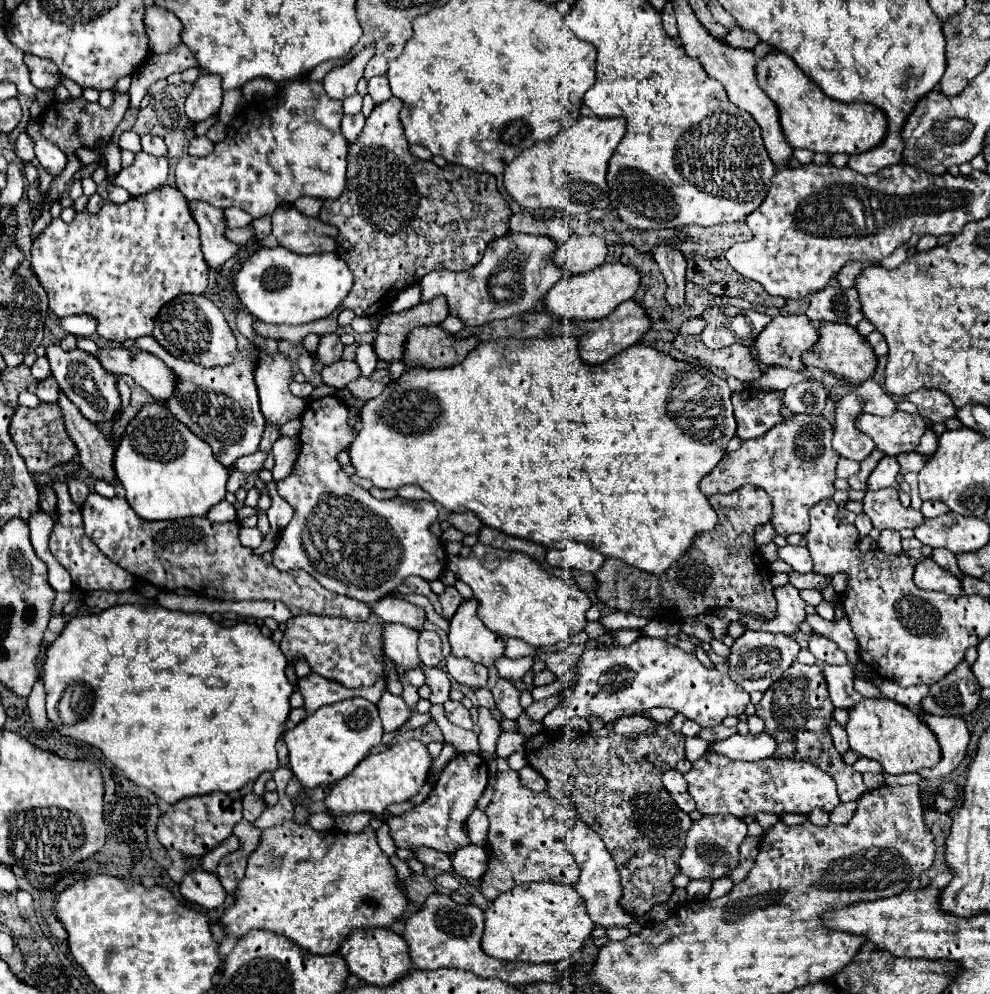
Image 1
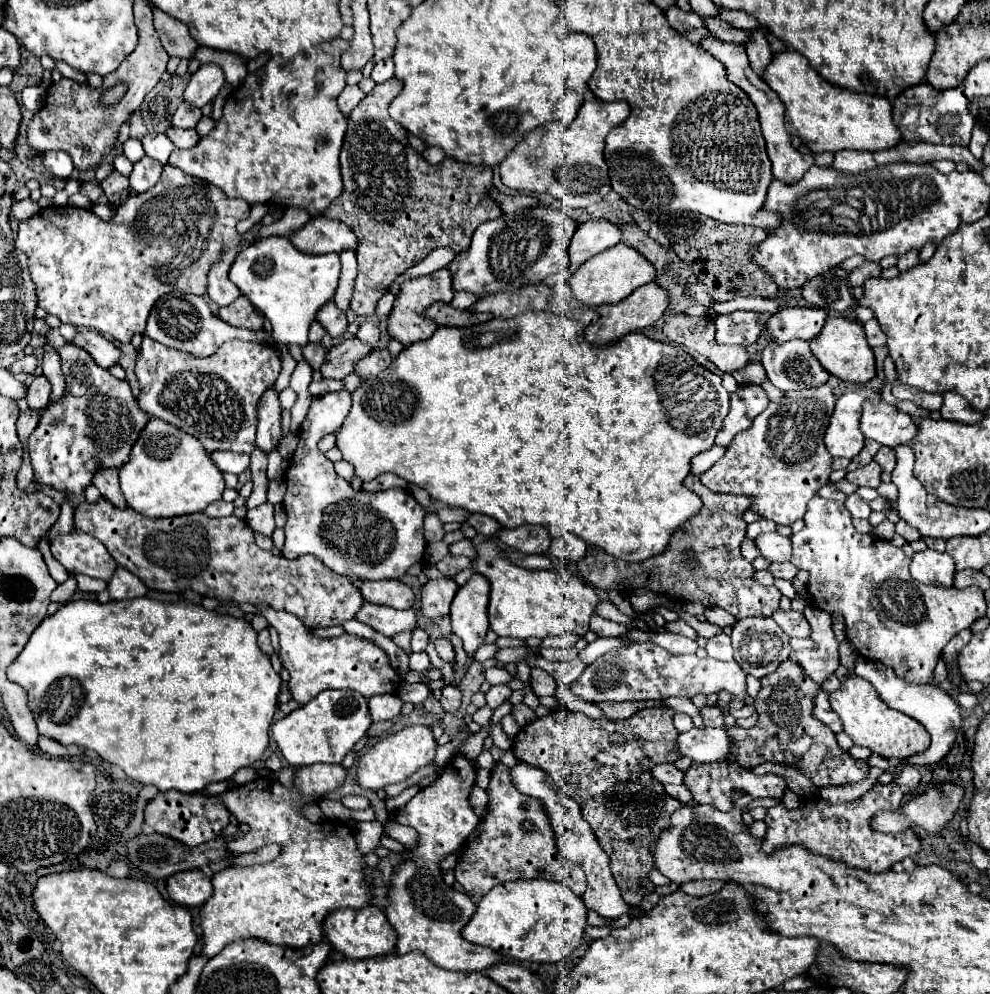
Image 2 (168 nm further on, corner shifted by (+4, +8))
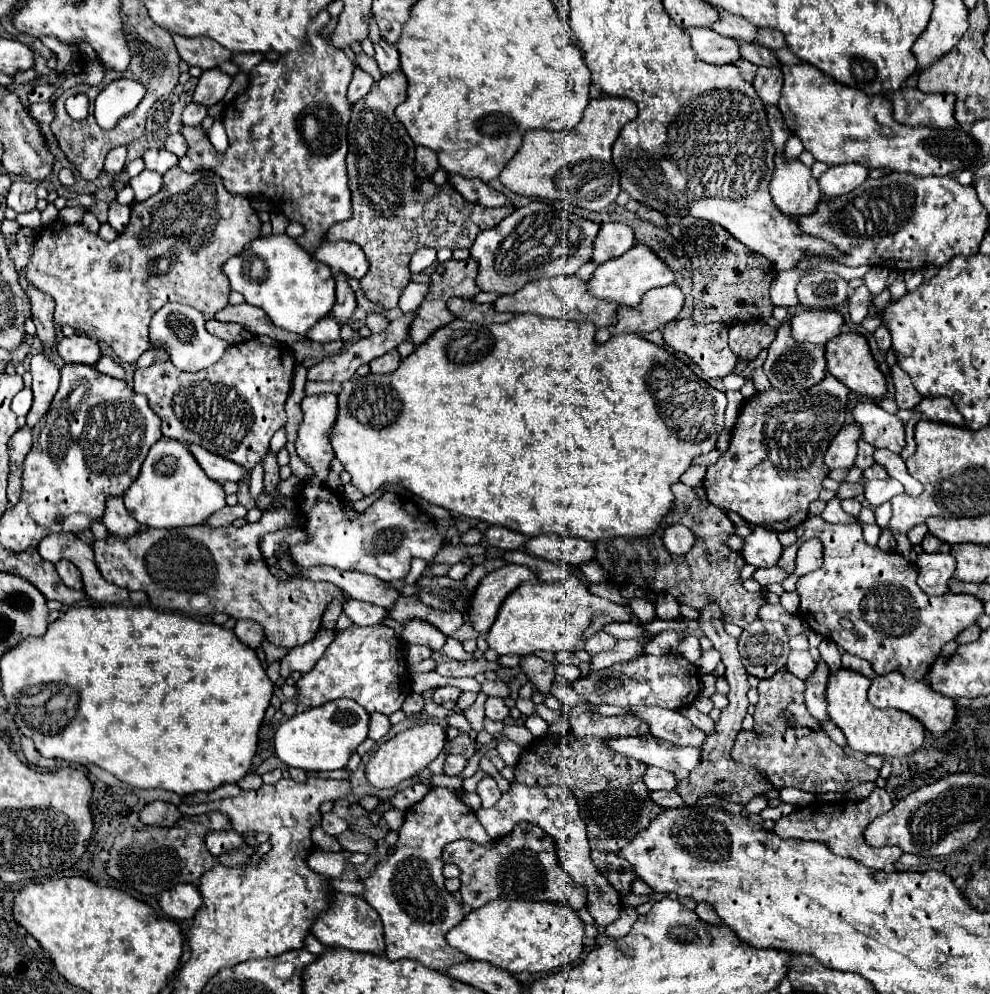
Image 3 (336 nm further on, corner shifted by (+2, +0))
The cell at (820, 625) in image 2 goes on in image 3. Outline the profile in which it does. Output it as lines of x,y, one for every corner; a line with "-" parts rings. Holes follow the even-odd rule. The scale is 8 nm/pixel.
790,651
788,661
786,661
786,669
790,673
794,673
800,679
806,679
814,671
814,667
816,667
816,663
808,651

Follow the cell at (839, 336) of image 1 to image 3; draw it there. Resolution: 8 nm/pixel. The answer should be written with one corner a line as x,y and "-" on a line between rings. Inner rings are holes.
844,333
838,335
836,339
826,343
826,361
828,361
828,373
832,373
840,383
844,383
850,391
870,397
870,399
880,399
886,393
886,377
878,369
878,363
874,361
870,353
870,345
866,337
858,333

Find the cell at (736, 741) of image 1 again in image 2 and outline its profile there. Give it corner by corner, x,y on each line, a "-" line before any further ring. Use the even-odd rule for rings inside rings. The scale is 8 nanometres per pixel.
704,727
704,729
690,729
686,733
680,733
678,739
678,749
682,755
690,757
692,761
700,763
710,763
710,761
720,761
728,759
732,741
726,731
726,727

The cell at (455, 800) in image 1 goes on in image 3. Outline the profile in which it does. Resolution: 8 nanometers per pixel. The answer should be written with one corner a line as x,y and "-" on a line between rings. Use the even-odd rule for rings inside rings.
432,787
422,801
406,811
398,843
362,881
364,899
380,913
386,937
384,953
390,961
414,959
430,969
446,971
450,965
468,959
444,939
444,935
464,919
460,903
444,887
444,863
440,859
444,845
458,839
470,839
484,847
496,845
496,839
484,833
476,813
462,803
454,789

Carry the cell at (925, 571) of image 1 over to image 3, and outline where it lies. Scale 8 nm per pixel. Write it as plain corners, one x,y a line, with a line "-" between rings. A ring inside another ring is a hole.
920,553
916,559
918,585
928,595
948,593
948,579
956,569
956,561
950,553

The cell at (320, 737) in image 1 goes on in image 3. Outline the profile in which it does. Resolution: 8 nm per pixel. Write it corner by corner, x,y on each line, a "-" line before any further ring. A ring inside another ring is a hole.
336,699
304,713
296,713
284,721
274,735
274,747
276,757
288,767
298,767
304,771
334,771
348,763
350,755
366,737
368,713
364,713
364,709
352,699

